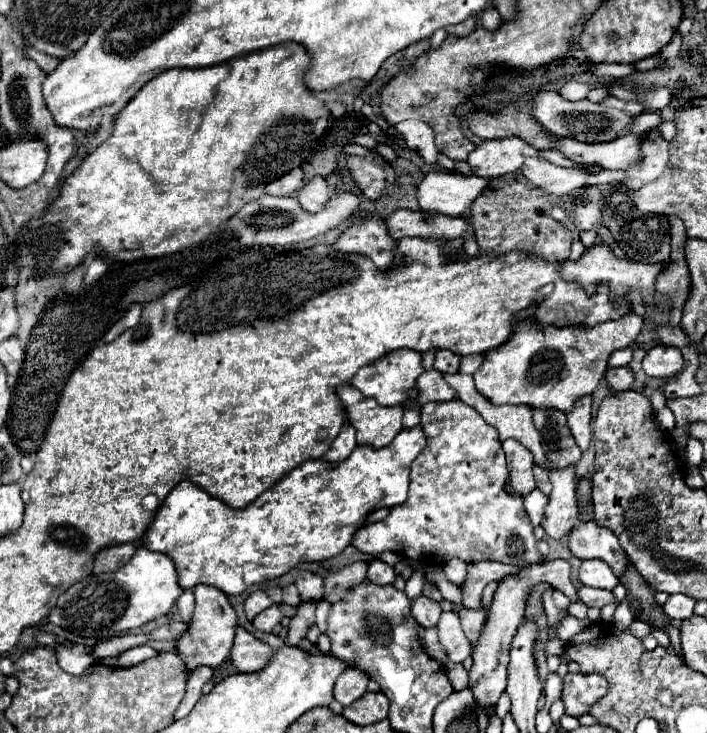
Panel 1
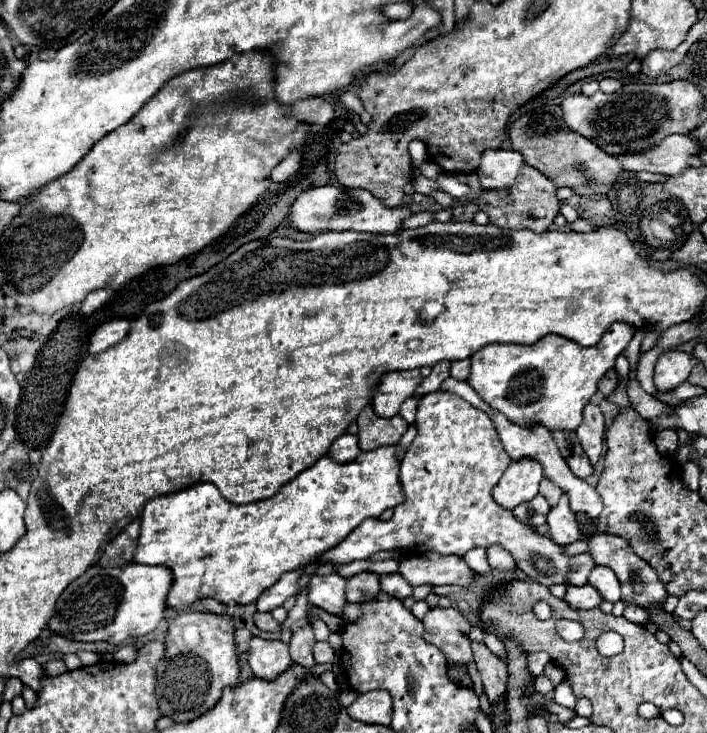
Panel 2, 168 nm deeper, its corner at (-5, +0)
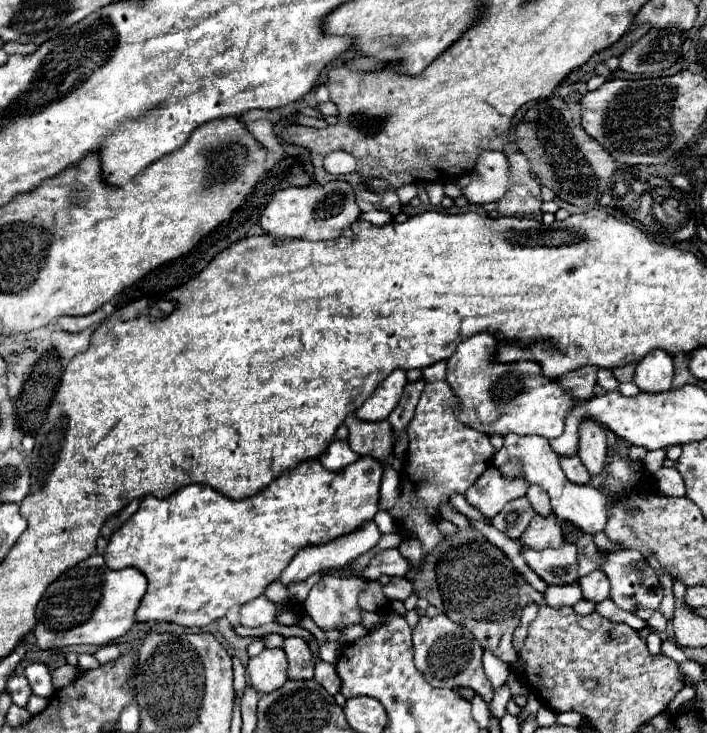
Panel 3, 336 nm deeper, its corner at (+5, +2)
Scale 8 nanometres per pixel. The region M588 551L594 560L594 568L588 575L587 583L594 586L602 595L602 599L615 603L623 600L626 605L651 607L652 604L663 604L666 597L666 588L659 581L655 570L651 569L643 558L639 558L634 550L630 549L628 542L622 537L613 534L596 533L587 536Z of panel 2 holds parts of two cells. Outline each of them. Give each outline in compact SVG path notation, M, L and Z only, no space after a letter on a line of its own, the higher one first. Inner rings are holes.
M596 533L587 536L588 551L590 557L593 558L595 564L601 564L616 574L621 585L621 600L626 605L638 605L640 607L651 607L652 604L663 604L666 597L666 588L659 581L655 570L651 569L650 564L647 564L643 558L639 558L634 550L630 549L628 542L622 537L613 534Z
M595 564L588 575L587 583L598 590L604 601L615 603L621 600L621 585L611 568Z

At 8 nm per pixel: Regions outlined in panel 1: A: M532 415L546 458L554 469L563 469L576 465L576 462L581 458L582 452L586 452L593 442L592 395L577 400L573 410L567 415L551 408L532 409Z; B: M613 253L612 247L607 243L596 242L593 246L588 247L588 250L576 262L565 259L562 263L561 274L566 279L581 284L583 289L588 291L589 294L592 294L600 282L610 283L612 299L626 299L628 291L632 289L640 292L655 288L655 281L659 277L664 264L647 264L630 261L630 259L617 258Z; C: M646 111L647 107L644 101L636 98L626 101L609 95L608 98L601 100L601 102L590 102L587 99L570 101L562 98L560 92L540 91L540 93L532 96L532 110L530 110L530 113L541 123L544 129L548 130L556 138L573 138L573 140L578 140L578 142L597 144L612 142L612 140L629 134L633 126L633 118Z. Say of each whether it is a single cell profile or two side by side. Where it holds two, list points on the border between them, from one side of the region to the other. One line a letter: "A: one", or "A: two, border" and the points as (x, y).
A: two, border (566, 415), (568, 428), (576, 445), (582, 451)
B: one
C: one

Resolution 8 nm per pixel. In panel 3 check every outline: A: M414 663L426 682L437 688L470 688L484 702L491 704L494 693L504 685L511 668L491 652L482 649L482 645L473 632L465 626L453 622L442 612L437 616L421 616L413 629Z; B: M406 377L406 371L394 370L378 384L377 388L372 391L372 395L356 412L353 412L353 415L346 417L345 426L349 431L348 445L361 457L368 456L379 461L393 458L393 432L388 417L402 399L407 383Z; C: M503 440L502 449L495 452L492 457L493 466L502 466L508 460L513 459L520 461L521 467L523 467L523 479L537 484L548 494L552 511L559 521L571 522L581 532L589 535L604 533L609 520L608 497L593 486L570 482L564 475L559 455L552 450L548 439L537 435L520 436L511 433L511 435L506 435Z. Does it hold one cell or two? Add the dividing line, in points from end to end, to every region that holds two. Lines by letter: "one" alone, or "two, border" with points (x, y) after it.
A: two, border (484, 650), (481, 656), (481, 666), (494, 692)
B: two, border (353, 414), (356, 418), (365, 421), (387, 419)
C: one

